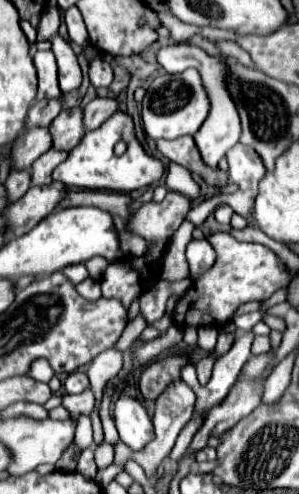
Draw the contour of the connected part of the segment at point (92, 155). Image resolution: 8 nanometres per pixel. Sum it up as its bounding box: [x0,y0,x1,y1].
[52,111,164,191]

